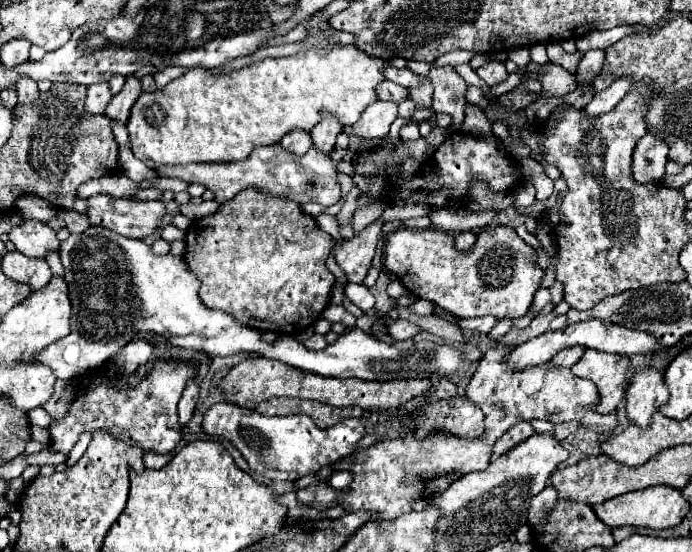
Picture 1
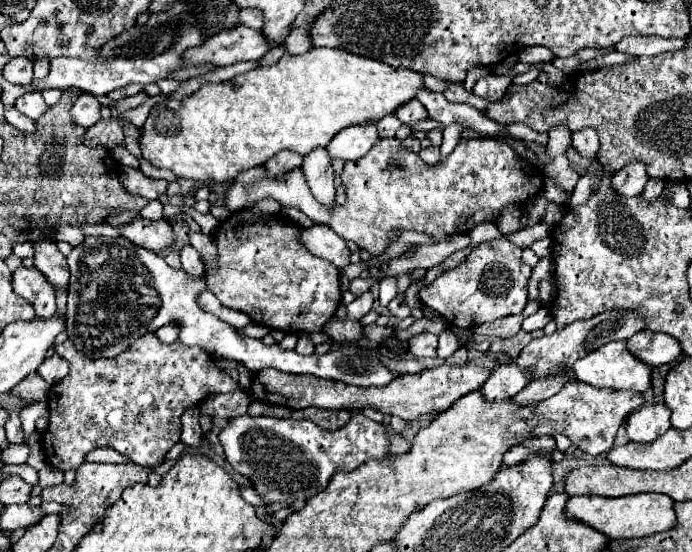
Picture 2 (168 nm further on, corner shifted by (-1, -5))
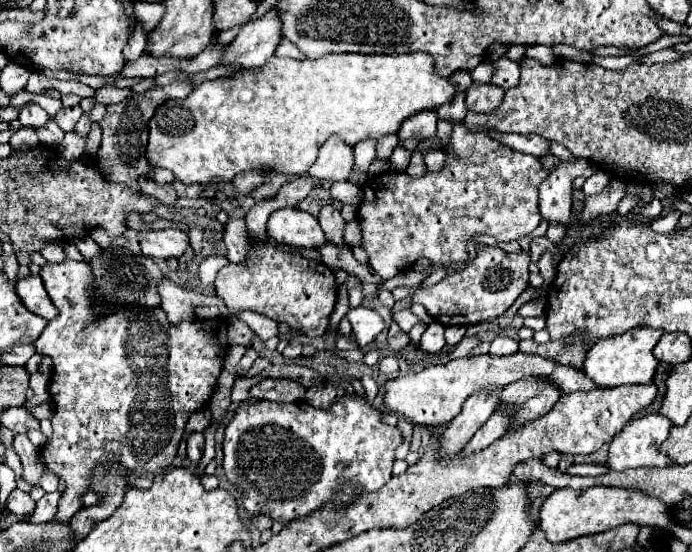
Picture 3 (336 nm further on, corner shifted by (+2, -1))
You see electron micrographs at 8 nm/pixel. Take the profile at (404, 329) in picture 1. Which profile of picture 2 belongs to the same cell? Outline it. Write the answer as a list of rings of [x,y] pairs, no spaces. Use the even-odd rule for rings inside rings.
[[[420,333],[410,339],[410,353],[416,357],[436,357],[438,337],[432,333]]]

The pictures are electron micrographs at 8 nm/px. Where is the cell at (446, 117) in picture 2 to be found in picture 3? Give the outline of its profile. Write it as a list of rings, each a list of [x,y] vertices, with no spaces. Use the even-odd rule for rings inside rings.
[[[489,131],[487,135],[501,141],[501,143],[505,143],[505,145],[509,145],[515,151],[521,151],[521,153],[529,153],[529,155],[535,155],[535,157],[543,157],[543,155],[549,153],[549,141],[539,137],[539,135],[495,133],[495,131]]]

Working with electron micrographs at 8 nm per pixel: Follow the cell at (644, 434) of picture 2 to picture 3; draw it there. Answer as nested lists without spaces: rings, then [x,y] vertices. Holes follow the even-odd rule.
[[[659,413],[631,419],[623,427],[623,431],[611,441],[607,465],[613,471],[623,471],[623,469],[631,469],[631,467],[667,467],[667,465],[671,465],[673,461],[665,453],[661,453],[661,445],[667,439],[671,427],[673,427],[673,423]]]

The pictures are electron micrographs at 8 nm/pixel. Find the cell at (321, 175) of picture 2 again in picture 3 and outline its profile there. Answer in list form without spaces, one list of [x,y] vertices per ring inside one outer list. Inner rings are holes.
[[[323,205],[321,213],[319,213],[319,225],[321,225],[321,229],[323,229],[329,243],[333,243],[337,247],[349,247],[343,239],[345,221],[343,221],[343,217],[337,209],[333,209],[331,205]]]

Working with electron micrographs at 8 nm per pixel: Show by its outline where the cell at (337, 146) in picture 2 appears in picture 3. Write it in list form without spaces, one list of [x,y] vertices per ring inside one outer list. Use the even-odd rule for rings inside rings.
[[[331,137],[323,145],[323,149],[319,149],[319,157],[311,165],[309,175],[329,183],[337,183],[349,177],[351,167],[353,167],[353,149],[345,145],[339,137]]]

